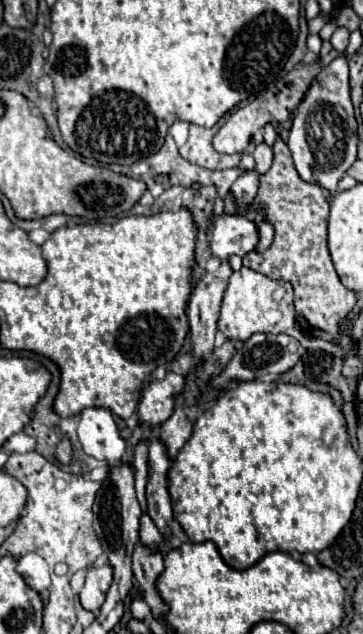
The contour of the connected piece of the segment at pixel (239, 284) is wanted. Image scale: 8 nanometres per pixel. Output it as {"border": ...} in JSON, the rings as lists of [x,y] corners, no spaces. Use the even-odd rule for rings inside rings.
{"border":[[[245,266],[241,270],[233,272],[227,282],[223,302],[221,302],[221,316],[217,320],[217,330],[223,332],[225,338],[241,340],[241,342],[249,340],[257,332],[265,332],[265,334],[285,332],[285,334],[297,338],[299,343],[310,352],[321,350],[336,357],[343,357],[343,351],[338,345],[309,335],[299,328],[299,324],[295,320],[295,308],[293,308],[293,288],[289,282],[271,280]]]}

